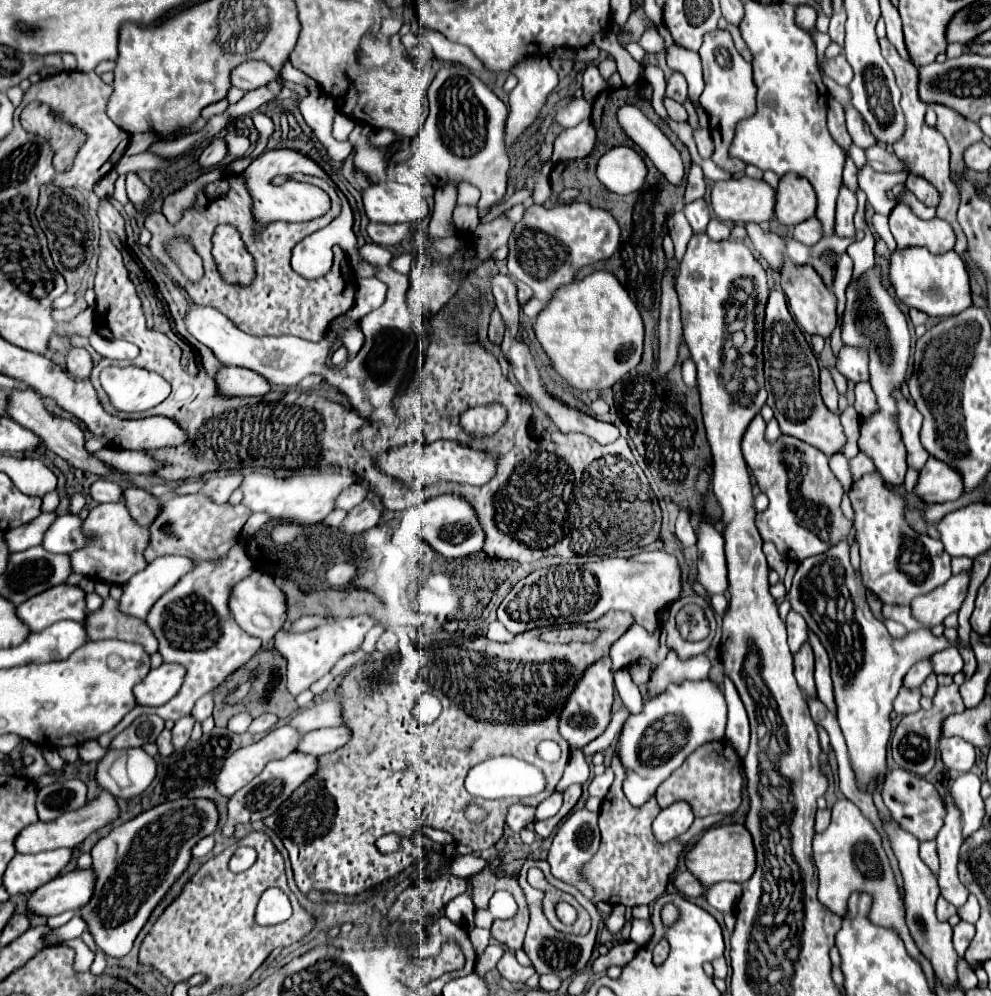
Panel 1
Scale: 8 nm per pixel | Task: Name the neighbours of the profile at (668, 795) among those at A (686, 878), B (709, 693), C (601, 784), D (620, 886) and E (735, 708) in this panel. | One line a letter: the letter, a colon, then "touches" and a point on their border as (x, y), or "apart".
A: apart
B: touches (683, 762)
C: apart
D: touches (713, 814)
E: touches (734, 747)

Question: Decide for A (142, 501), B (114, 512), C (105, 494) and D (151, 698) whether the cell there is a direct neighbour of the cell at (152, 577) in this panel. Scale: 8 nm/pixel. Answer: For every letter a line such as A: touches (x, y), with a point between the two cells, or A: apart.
A: apart
B: touches (135, 574)
C: apart
D: apart

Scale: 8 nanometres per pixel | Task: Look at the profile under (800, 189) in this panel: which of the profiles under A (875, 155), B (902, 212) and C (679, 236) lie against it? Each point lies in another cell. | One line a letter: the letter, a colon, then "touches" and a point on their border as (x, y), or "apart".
A: apart
B: apart
C: apart

